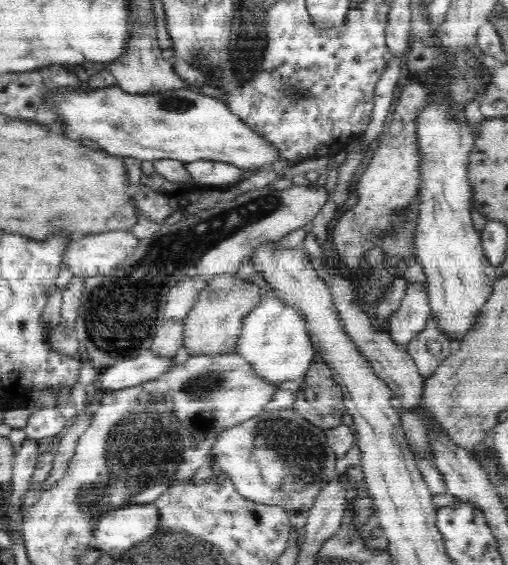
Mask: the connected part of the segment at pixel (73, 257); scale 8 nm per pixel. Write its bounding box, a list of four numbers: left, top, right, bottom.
[62,230,141,278]

